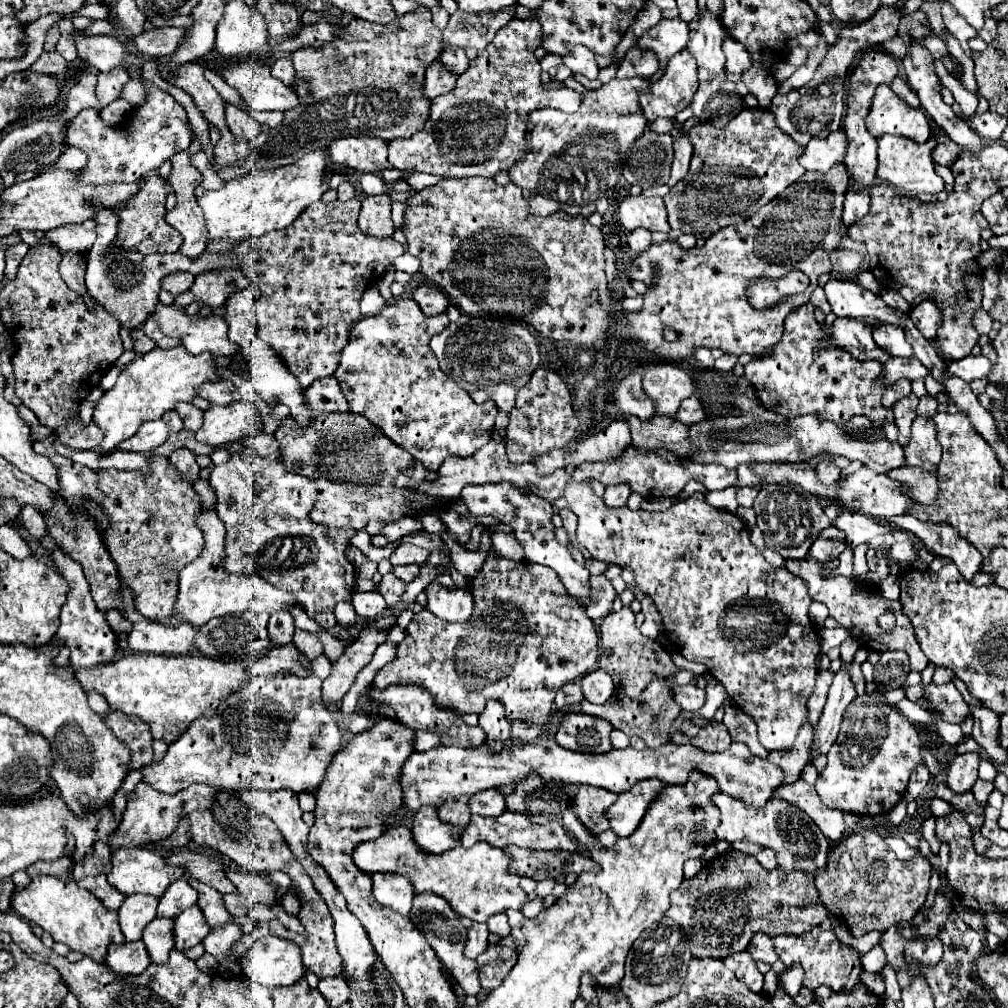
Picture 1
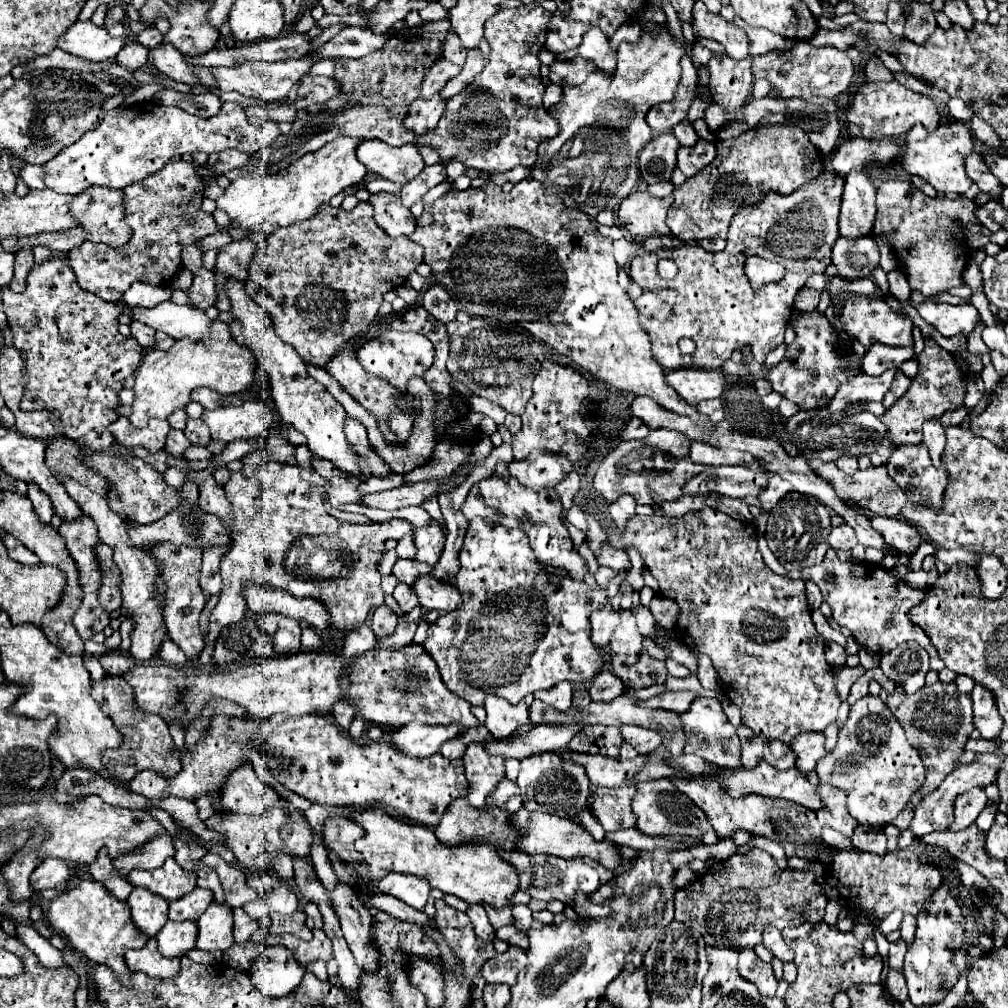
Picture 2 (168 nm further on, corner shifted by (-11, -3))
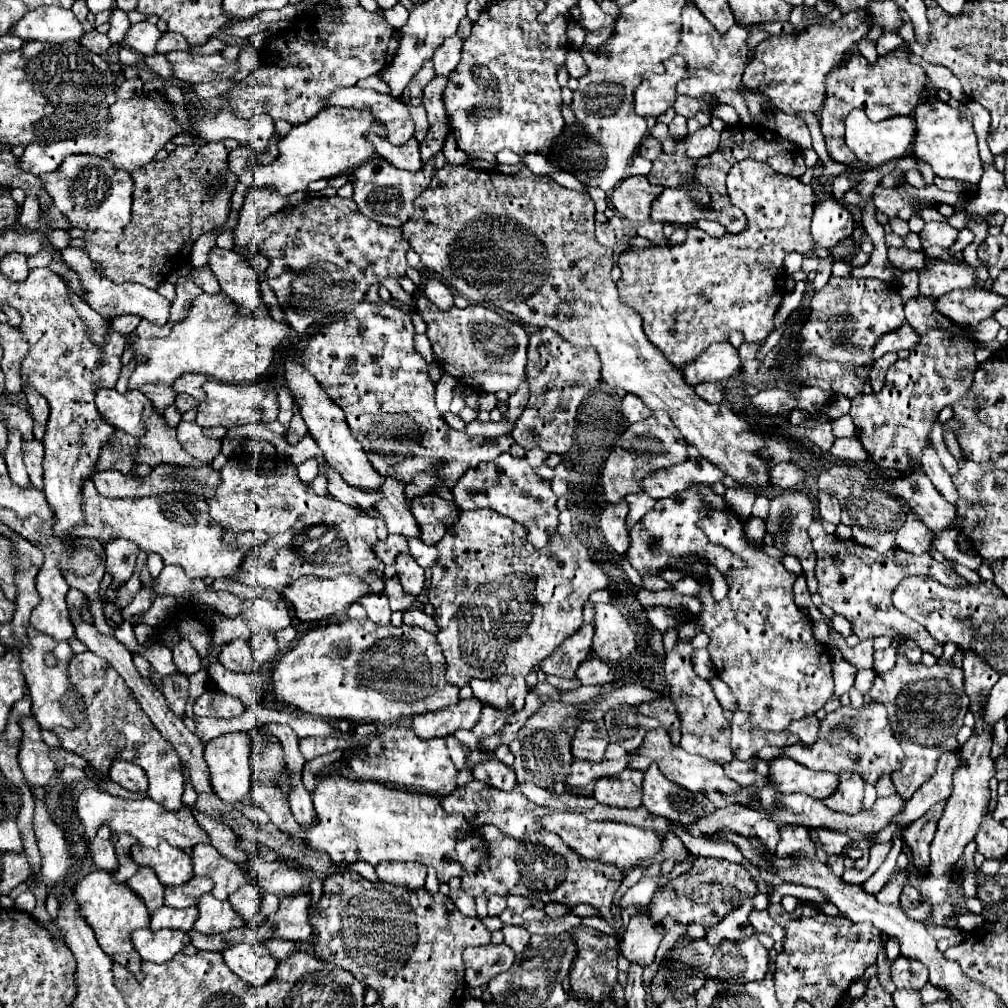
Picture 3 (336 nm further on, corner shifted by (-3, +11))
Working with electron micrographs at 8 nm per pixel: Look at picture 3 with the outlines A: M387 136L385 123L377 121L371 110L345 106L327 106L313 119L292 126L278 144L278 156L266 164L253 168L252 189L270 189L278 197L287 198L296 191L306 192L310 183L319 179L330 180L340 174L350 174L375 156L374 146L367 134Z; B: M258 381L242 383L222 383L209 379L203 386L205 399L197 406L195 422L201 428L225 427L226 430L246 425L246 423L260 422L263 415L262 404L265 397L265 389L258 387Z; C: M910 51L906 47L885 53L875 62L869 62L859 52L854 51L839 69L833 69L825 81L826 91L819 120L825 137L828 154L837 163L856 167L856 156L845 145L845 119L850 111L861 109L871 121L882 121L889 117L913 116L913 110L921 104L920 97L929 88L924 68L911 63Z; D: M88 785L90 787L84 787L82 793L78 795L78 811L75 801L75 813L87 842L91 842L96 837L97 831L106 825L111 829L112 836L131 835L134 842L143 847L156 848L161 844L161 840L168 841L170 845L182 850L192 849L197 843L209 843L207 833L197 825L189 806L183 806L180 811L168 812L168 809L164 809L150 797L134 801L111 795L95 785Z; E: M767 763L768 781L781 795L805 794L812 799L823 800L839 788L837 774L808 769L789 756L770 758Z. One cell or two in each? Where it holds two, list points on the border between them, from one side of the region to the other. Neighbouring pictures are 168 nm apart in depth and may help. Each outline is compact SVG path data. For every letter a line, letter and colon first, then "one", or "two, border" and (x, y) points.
A: one
B: one
C: one
D: one
E: one

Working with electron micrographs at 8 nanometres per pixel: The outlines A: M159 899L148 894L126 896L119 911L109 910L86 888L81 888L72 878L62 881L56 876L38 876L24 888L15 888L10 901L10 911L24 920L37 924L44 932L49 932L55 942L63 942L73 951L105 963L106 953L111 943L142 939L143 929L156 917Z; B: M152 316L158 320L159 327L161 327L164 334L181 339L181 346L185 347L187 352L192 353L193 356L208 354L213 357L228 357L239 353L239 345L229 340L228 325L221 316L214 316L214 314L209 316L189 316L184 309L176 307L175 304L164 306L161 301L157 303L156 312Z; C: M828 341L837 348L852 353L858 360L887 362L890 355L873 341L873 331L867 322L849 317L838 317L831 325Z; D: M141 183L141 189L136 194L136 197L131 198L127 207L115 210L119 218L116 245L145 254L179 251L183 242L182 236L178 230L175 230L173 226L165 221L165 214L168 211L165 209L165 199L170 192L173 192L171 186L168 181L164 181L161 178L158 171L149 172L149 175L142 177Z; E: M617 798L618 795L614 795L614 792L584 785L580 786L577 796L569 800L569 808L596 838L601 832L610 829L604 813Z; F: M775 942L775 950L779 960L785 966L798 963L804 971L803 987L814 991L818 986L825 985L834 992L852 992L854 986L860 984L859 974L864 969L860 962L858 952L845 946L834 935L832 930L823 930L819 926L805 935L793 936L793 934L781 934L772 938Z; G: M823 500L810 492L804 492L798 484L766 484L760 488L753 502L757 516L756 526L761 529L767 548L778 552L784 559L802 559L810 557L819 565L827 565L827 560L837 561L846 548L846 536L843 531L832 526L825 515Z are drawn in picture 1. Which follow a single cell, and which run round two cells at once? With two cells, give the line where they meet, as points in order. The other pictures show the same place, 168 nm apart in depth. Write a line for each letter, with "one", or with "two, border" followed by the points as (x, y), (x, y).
A: two, border (118, 911), (118, 925), (126, 941)
B: one
C: one
D: one
E: one
F: one
G: two, border (831, 526), (826, 527), (809, 545), (808, 556)

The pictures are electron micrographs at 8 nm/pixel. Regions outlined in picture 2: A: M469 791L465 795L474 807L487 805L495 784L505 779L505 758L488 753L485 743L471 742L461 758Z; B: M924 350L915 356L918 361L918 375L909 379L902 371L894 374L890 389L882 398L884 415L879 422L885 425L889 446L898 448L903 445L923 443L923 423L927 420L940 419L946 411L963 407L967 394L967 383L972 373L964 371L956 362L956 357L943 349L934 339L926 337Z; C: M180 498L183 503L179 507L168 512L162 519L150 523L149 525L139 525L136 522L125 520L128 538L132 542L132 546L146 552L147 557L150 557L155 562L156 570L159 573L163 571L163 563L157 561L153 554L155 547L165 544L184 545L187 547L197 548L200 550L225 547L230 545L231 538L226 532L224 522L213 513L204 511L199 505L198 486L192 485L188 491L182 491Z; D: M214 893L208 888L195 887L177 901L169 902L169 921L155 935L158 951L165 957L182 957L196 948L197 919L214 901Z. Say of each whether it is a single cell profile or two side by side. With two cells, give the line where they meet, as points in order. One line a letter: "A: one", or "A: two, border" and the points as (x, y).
A: one
B: two, border (911, 379), (907, 389), (885, 410)
C: one
D: two, border (169, 920), (180, 921), (189, 919), (196, 921)

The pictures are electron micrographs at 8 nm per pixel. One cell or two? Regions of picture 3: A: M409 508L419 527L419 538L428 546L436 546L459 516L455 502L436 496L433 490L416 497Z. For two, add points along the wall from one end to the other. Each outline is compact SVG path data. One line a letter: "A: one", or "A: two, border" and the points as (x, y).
A: one

